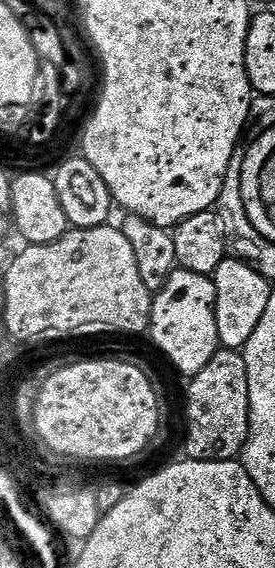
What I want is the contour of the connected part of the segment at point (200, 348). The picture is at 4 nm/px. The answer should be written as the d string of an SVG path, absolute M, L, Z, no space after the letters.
M181 269L168 277L164 289L153 296L148 335L166 354L166 359L185 377L192 377L212 361L220 349L216 329L216 285L213 278Z

